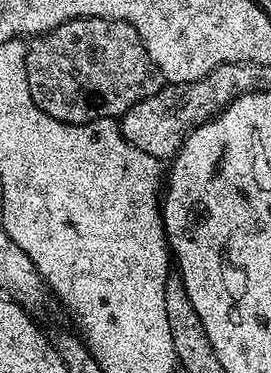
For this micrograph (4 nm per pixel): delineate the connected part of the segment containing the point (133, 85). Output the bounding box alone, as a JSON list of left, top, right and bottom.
[26,17,166,125]

